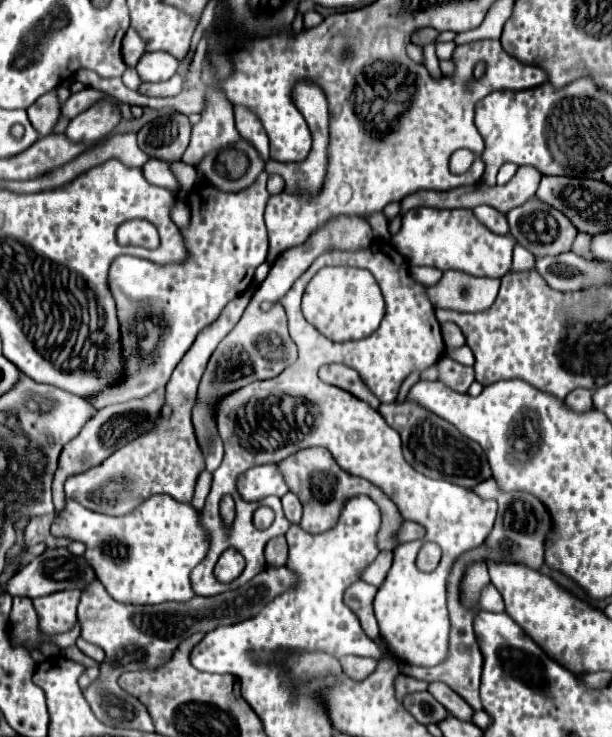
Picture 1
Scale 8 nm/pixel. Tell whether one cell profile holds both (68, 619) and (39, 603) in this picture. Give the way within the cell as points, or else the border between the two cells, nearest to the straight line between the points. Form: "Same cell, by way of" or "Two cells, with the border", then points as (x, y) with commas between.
Same cell, by way of (43, 600)

